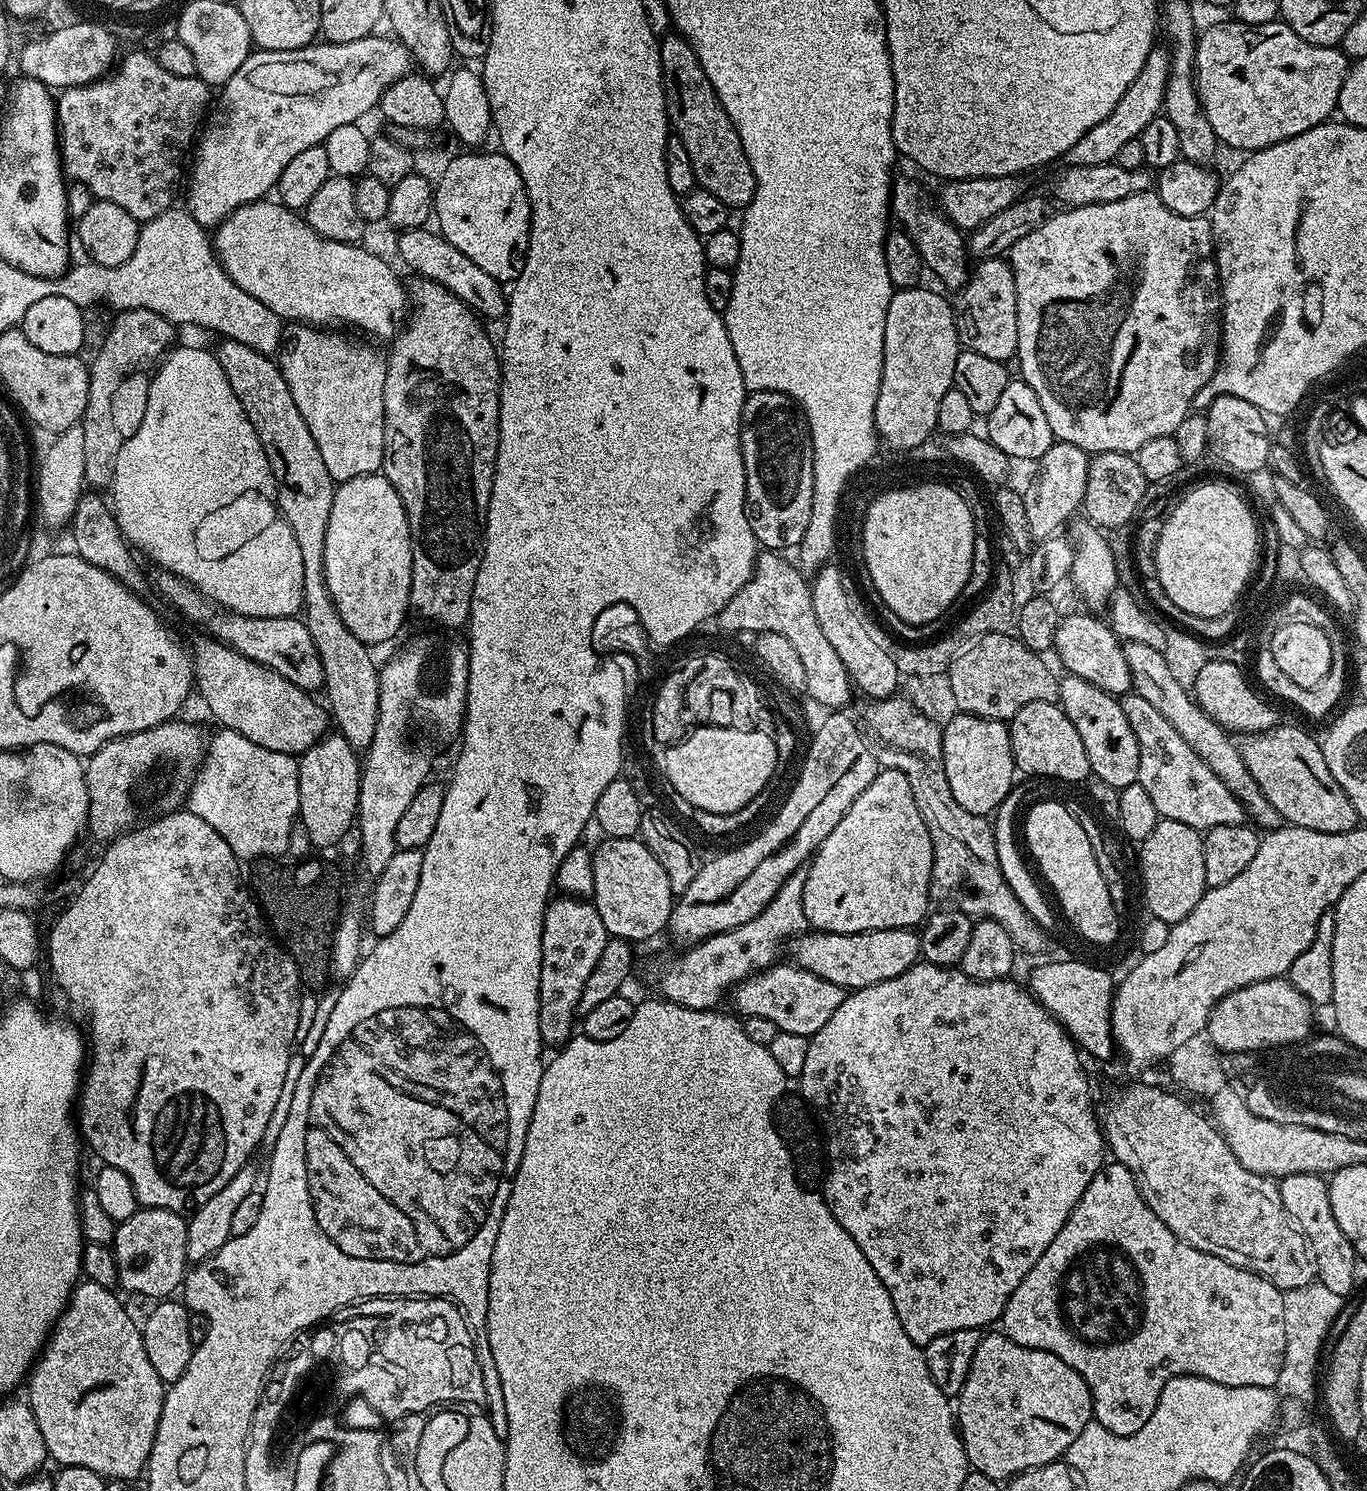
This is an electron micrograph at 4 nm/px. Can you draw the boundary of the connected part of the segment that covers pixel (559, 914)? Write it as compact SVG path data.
M563 894L549 899L542 922L542 970L538 994L538 1030L549 1049L559 1049L572 1039L572 1027L578 1024L584 983L590 978L590 970L594 970L602 950L606 950L609 939L595 904Z

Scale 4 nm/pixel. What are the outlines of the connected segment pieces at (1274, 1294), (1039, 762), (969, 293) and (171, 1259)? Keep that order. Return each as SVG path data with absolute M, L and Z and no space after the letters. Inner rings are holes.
M1115 1162L1105 1163L1094 1174L1090 1186L1086 1186L1086 1194L1074 1206L1070 1218L1054 1234L1054 1242L1046 1246L1046 1254L1034 1262L1034 1270L1018 1282L1018 1290L1010 1294L1010 1302L1006 1302L1002 1317L1003 1335L1009 1336L1018 1346L1030 1346L1034 1350L1053 1352L1066 1366L1078 1370L1086 1382L1092 1395L1092 1415L1095 1423L1106 1426L1119 1436L1129 1436L1142 1426L1154 1414L1154 1406L1162 1394L1162 1386L1175 1376L1201 1376L1210 1382L1222 1382L1222 1386L1258 1386L1272 1388L1279 1382L1282 1370L1283 1351L1286 1349L1285 1319L1282 1318L1284 1292L1267 1280L1250 1270L1242 1270L1238 1266L1230 1266L1230 1262L1222 1262L1222 1258L1214 1258L1214 1254L1206 1254L1186 1242L1182 1242L1171 1232L1161 1220L1158 1220L1146 1206L1136 1179L1126 1170L1126 1166Z
M1030 702L1030 706L1022 706L1018 714L1008 724L1008 733L1012 743L1012 757L1021 773L1032 778L1047 778L1060 782L1069 780L1076 784L1087 781L1092 776L1090 758L1086 758L1086 746L1082 746L1082 738L1078 738L1078 730L1074 730L1074 722L1066 718L1063 708L1056 702Z
M1007 259L979 261L971 269L968 280L958 292L954 300L956 314L956 333L960 336L960 343L969 352L977 352L985 358L1005 360L1016 354L1018 346L1018 294L1014 290L1014 274L1011 263Z
M141 1207L130 1218L119 1221L116 1225L116 1239L114 1251L116 1253L116 1265L120 1275L119 1287L133 1292L136 1296L156 1296L152 1298L168 1298L172 1292L181 1287L186 1275L186 1269L190 1261L186 1254L186 1230L188 1220L181 1213L162 1210L161 1208Z

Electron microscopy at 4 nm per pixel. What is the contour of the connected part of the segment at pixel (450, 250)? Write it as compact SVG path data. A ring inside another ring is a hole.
M428 226L406 228L397 236L400 237L396 240L396 252L400 255L401 262L410 271L416 272L412 274L438 282L447 292L453 292L466 307L471 308L485 321L496 319L499 321L507 313L508 296L505 285L490 274L486 274L486 270L482 270L482 266L470 262L470 258L466 258L466 254L462 254L462 250L450 246L450 242L446 242L446 238L440 235L439 231Z

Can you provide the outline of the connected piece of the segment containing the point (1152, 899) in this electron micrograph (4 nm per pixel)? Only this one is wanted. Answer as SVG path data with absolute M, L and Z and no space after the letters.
M1162 818L1154 826L1150 838L1143 840L1139 848L1140 876L1144 879L1144 900L1149 908L1147 911L1151 915L1162 918L1162 922L1166 922L1169 926L1178 923L1182 918L1186 918L1186 914L1190 914L1190 910L1194 910L1194 906L1198 906L1198 902L1204 897L1208 888L1206 862L1202 858L1204 837L1201 829L1186 826L1186 822L1174 822Z

